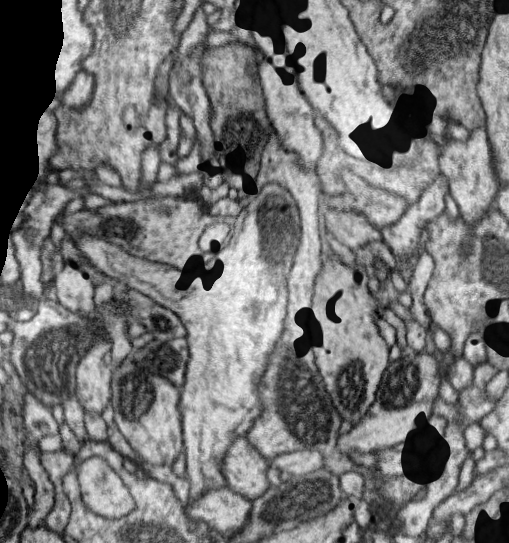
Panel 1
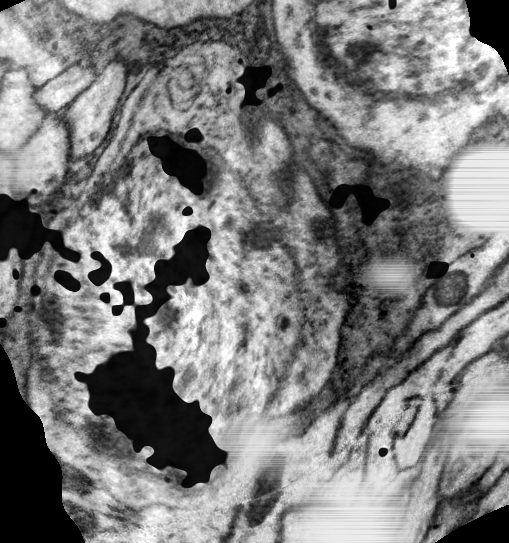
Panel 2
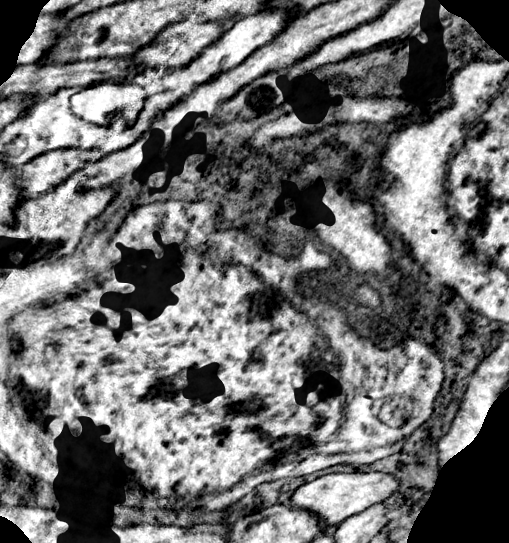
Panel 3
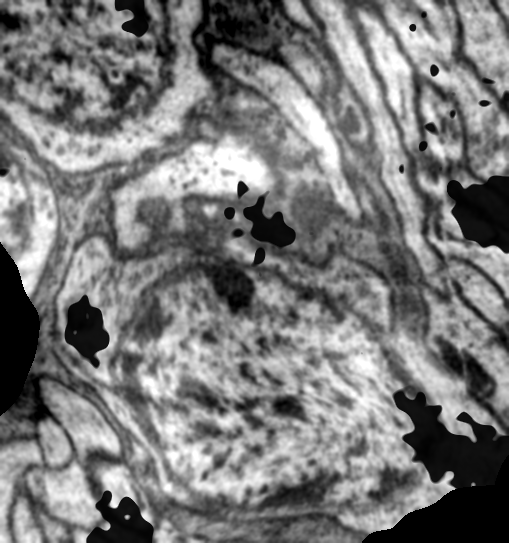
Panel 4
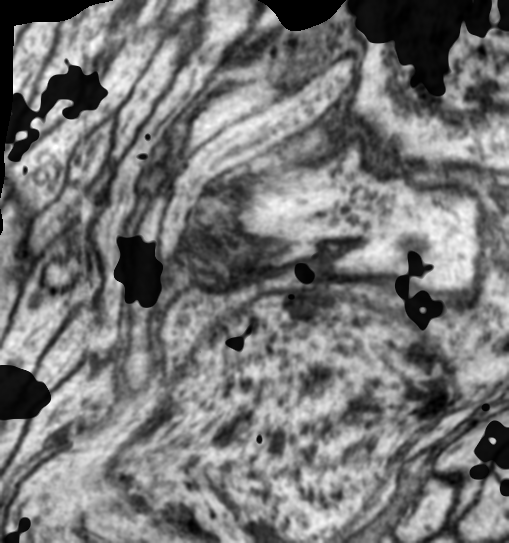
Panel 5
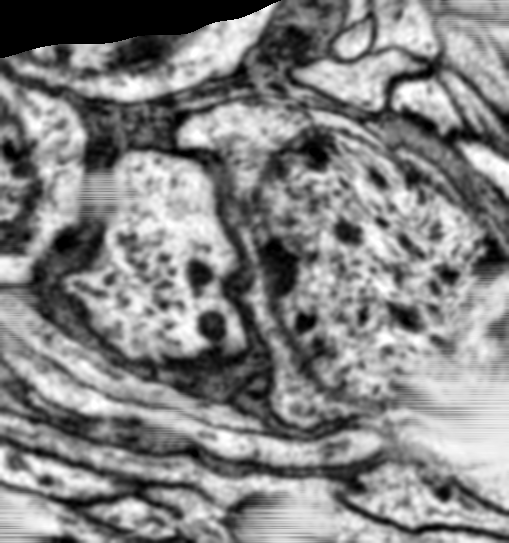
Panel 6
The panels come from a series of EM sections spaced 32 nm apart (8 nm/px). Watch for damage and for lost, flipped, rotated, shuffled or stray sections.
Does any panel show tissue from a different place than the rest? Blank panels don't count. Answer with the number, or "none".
1

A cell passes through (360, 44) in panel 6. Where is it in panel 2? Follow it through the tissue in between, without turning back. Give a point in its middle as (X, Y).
(53, 95)

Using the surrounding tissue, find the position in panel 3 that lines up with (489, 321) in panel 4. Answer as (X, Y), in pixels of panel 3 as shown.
(25, 199)

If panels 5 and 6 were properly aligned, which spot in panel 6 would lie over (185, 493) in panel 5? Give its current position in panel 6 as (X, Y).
(476, 338)

